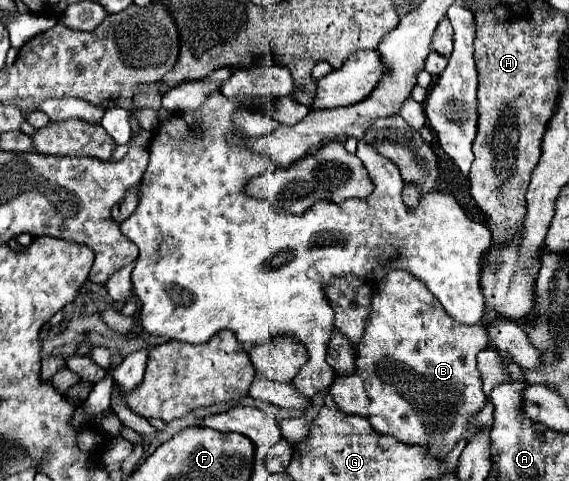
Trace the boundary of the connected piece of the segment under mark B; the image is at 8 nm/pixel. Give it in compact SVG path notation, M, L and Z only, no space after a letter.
M389 270L389 274L377 282L373 286L373 296L371 296L371 314L369 314L369 320L365 324L365 330L363 330L363 336L361 340L355 344L355 372L351 376L335 376L333 384L329 386L329 394L333 398L333 402L339 406L339 410L343 410L345 414L357 414L357 416L363 416L369 420L369 424L379 432L379 434L389 434L389 436L395 436L399 442L405 442L405 444L423 444L423 446L431 446L435 450L435 454L447 454L455 442L459 440L461 434L467 434L469 430L469 418L471 414L475 414L487 400L487 396L483 394L481 390L481 374L477 370L477 354L481 350L487 348L487 320L491 316L485 314L483 320L475 326L465 326L465 324L459 324L455 322L441 306L441 302L427 290L427 286L423 286L423 282L419 282L419 278L415 278L413 274L409 274L407 270Z

